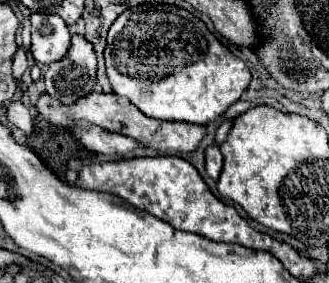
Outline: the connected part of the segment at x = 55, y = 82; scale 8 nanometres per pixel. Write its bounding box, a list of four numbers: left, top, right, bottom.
[43,36,97,104]

